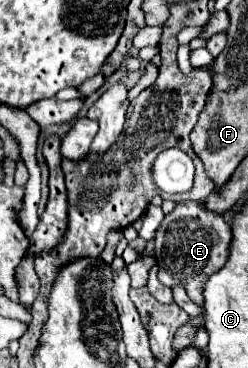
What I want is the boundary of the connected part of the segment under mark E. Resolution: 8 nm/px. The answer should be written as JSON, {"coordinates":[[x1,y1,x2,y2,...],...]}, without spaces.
{"coordinates":[[178,202,176,208,164,216,156,238,154,238,154,256,158,262,158,280,164,286,184,286,192,302,202,304,202,288,210,274,214,274,228,256,228,246,232,240,230,226,224,216,208,210,202,202]]}

